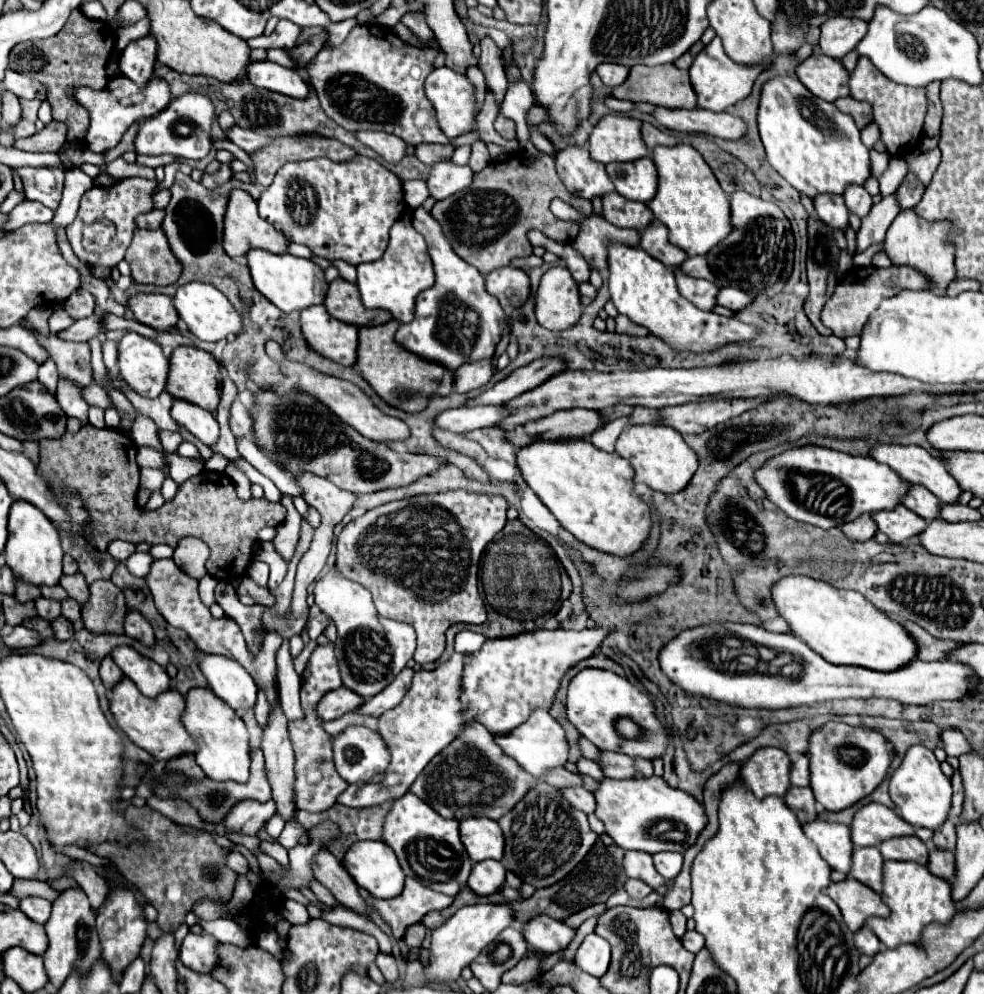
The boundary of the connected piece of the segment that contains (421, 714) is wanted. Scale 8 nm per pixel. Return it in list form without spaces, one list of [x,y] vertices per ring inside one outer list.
[[[454,653],[446,663],[432,671],[416,671],[406,697],[394,707],[378,717],[378,727],[382,739],[388,743],[392,761],[384,773],[372,777],[362,785],[348,785],[344,793],[338,795],[338,803],[348,807],[372,807],[388,799],[402,797],[420,771],[430,763],[430,759],[440,753],[464,727],[464,707],[460,705],[460,679],[462,679],[462,653]]]

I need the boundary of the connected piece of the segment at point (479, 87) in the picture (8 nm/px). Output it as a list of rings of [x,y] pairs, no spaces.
[[[471,66],[467,69],[467,77],[476,87],[476,101],[478,101],[478,109],[482,109],[485,100],[486,86],[484,76],[477,66]]]

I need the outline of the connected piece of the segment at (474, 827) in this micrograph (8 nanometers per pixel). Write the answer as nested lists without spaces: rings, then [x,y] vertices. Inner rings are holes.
[[[470,817],[460,823],[460,839],[474,863],[500,859],[504,853],[504,837],[498,821],[486,817]]]

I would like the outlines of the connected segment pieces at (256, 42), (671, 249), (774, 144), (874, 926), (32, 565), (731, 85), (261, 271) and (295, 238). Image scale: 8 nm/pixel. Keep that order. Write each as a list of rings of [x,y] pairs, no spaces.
[[[280,19],[274,33],[272,35],[260,35],[256,39],[250,39],[246,41],[250,47],[262,47],[262,49],[270,49],[270,47],[276,47],[276,49],[290,49],[296,45],[296,39],[300,35],[300,27],[294,25],[292,21],[286,21],[286,19]]]
[[[652,221],[642,231],[642,235],[640,235],[640,247],[646,249],[646,253],[650,253],[654,259],[662,261],[668,267],[682,265],[688,259],[688,255],[682,249],[670,245],[670,241],[668,241],[668,229],[662,223],[658,223],[658,221]]]
[[[774,77],[762,85],[760,107],[758,107],[758,131],[766,147],[768,163],[800,193],[814,197],[818,193],[844,193],[846,185],[864,181],[870,177],[870,159],[868,149],[860,141],[860,129],[854,125],[854,119],[846,113],[838,113],[836,107],[820,97],[814,97],[798,77]]]
[[[886,861],[884,863],[884,889],[882,901],[890,907],[890,917],[870,917],[866,925],[876,933],[876,937],[888,947],[896,949],[904,943],[920,943],[922,931],[928,923],[948,925],[956,913],[952,901],[952,887],[940,877],[934,877],[926,867],[910,861]]]
[[[14,501],[8,517],[8,541],[6,541],[6,565],[20,577],[34,585],[56,585],[62,577],[62,547],[60,537],[50,519],[28,501]]]
[[[714,37],[694,57],[694,63],[690,67],[690,81],[692,81],[692,87],[698,95],[698,107],[704,107],[710,111],[726,111],[736,101],[750,95],[752,83],[764,67],[766,65],[738,65],[736,61],[730,61],[730,57],[726,57],[726,51],[722,49],[722,39]]]
[[[252,249],[246,255],[246,259],[248,259],[248,267],[250,267],[256,289],[284,313],[302,311],[306,307],[324,303],[328,281],[324,277],[324,271],[310,259],[300,259],[300,257],[294,257],[288,253],[274,255],[264,249]]]
[[[370,157],[346,163],[310,159],[286,163],[258,199],[260,217],[282,231],[292,243],[302,243],[324,259],[342,259],[352,265],[380,259],[388,245],[388,231],[404,211],[400,179]]]

